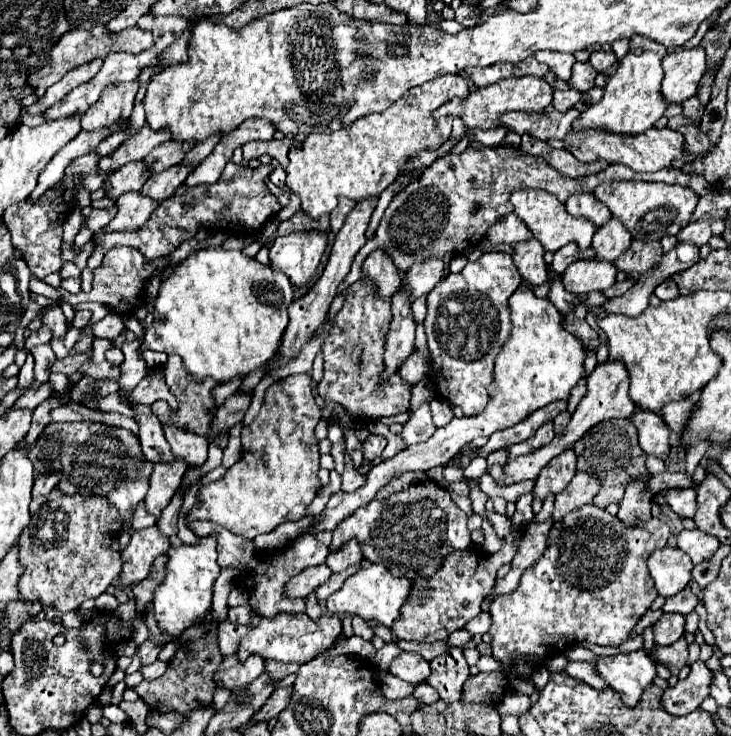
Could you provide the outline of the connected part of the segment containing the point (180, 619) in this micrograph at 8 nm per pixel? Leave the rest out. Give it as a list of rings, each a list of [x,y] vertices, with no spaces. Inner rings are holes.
[[[202,537],[198,545],[182,545],[178,549],[170,547],[168,551],[168,575],[158,585],[154,593],[154,617],[160,631],[170,637],[178,639],[188,627],[202,621],[212,611],[212,595],[214,583],[220,575],[220,567],[216,563],[216,537]],[[168,583],[174,583],[168,589]]]

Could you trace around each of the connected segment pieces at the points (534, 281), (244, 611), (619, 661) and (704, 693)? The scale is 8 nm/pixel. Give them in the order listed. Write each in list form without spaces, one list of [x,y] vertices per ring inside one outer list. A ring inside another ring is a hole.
[[[536,239],[514,245],[514,263],[516,263],[516,269],[520,271],[522,279],[528,285],[538,287],[538,285],[548,283],[544,247]]]
[[[240,605],[240,607],[232,607],[228,611],[228,619],[234,623],[242,623],[242,625],[250,625],[250,607]]]
[[[644,651],[600,657],[598,671],[600,677],[606,679],[612,689],[620,693],[626,707],[636,707],[642,699],[644,689],[658,677],[656,661],[650,659]]]
[[[696,661],[690,665],[690,675],[674,687],[668,687],[668,695],[662,695],[662,707],[672,715],[692,713],[710,695],[711,681],[712,671],[703,669],[703,664]]]

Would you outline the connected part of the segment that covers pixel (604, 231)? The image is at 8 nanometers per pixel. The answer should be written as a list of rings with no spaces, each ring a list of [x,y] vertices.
[[[610,219],[604,227],[600,227],[592,239],[592,249],[598,261],[614,263],[618,255],[622,255],[632,243],[630,233],[618,219]]]

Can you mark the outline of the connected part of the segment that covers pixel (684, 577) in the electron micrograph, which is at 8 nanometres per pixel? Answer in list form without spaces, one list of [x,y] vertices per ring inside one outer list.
[[[662,547],[648,559],[650,575],[662,597],[672,597],[682,591],[690,581],[690,557],[678,547]]]

